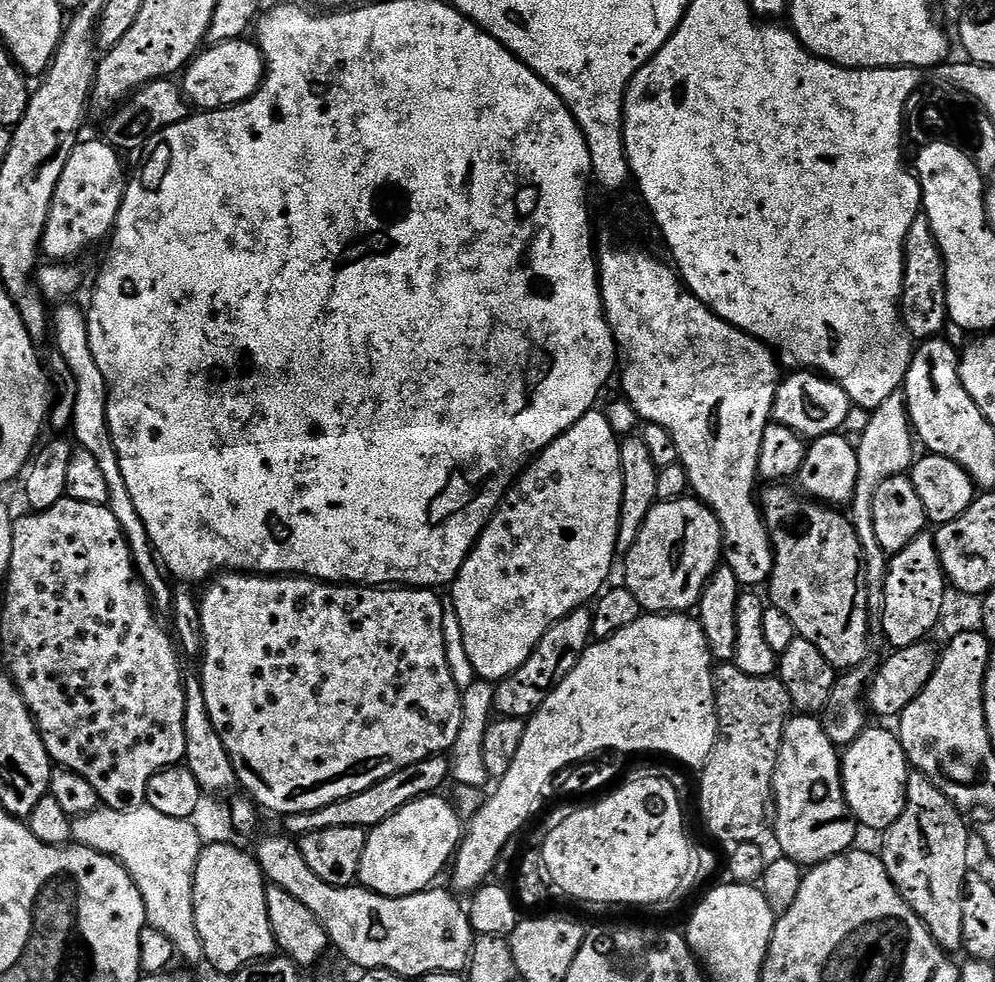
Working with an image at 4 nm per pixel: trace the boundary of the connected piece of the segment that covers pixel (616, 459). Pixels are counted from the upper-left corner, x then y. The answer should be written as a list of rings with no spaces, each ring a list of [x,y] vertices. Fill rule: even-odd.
[[[603,411],[587,412],[570,430],[566,430],[550,447],[545,448],[539,456],[529,463],[520,473],[515,484],[508,490],[507,496],[501,502],[492,520],[484,527],[483,534],[472,548],[466,562],[460,567],[460,572],[450,585],[450,598],[454,602],[454,610],[458,610],[458,622],[462,622],[462,642],[466,642],[466,654],[470,658],[470,666],[474,666],[477,677],[489,682],[505,680],[518,666],[530,658],[530,654],[538,646],[538,642],[546,634],[546,630],[554,627],[566,614],[576,608],[583,608],[589,602],[595,601],[600,593],[605,591],[609,583],[608,575],[612,572],[612,563],[618,560],[616,539],[620,525],[620,503],[622,502],[622,470],[620,469],[620,440],[616,431],[610,426],[607,415]]]

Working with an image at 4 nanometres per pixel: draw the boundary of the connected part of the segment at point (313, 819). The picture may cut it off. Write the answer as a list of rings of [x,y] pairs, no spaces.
[[[444,754],[431,756],[422,762],[414,762],[414,766],[402,766],[402,770],[390,774],[390,778],[382,778],[382,782],[374,782],[374,786],[370,786],[370,790],[362,790],[362,794],[330,802],[330,806],[322,806],[313,812],[299,812],[293,816],[283,817],[283,831],[293,838],[299,838],[306,834],[314,834],[314,830],[334,830],[334,826],[358,826],[371,830],[386,822],[386,818],[398,814],[402,806],[423,796],[439,793],[444,779],[447,781],[449,776],[449,757]]]

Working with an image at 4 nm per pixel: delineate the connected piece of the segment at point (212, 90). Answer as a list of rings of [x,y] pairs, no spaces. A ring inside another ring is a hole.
[[[248,38],[231,40],[205,47],[193,59],[192,63],[183,69],[182,87],[184,95],[200,110],[215,110],[231,108],[249,100],[260,89],[266,75],[264,55],[259,44]]]

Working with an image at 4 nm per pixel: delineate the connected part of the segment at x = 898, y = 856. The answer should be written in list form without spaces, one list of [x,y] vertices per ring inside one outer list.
[[[915,770],[909,771],[906,786],[906,802],[902,814],[898,814],[898,822],[884,829],[884,849],[878,852],[886,866],[886,874],[892,880],[907,904],[916,912],[917,918],[930,930],[938,947],[949,954],[959,953],[964,947],[962,938],[962,902],[964,901],[964,881],[970,875],[968,869],[968,828],[964,825],[961,809],[957,808],[926,774]]]

